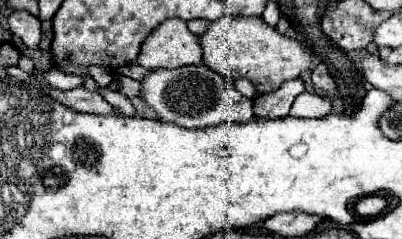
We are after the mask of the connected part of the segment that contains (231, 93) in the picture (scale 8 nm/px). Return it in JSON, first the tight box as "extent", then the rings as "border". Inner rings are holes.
{"extent":[139,64,255,128],"border":[[[205,64],[183,66],[175,70],[153,70],[141,80],[139,98],[149,104],[159,120],[177,124],[183,128],[207,128],[223,122],[247,124],[255,118],[253,102],[227,84],[219,72],[213,72]]]}

